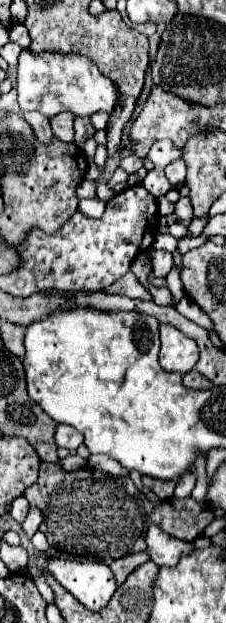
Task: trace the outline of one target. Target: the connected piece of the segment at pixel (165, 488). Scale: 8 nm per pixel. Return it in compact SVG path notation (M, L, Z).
M143 476L143 484L147 488L151 488L157 494L157 498L169 500L169 498L173 498L173 490L177 486L177 480L157 480L151 476Z

